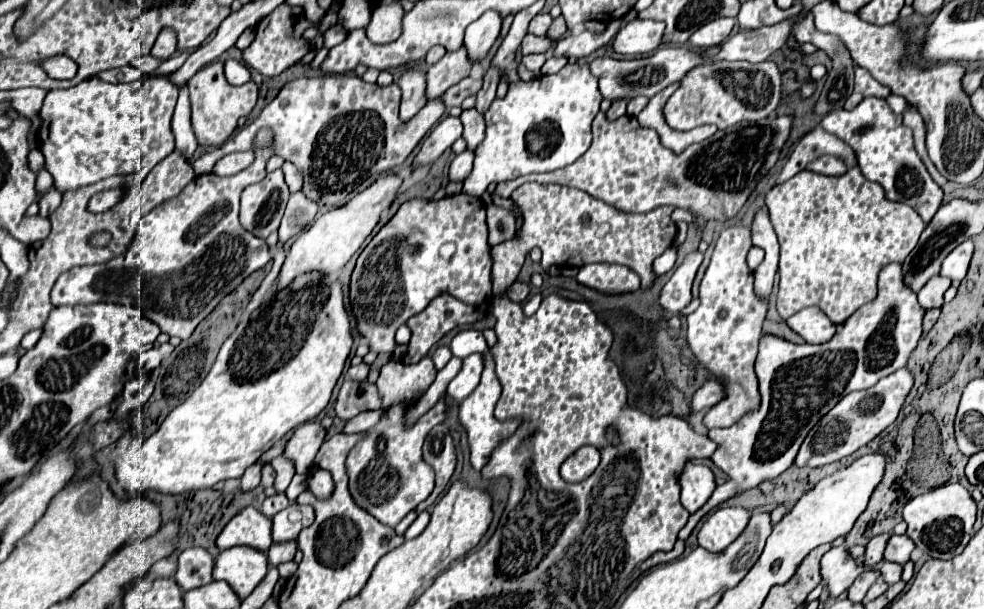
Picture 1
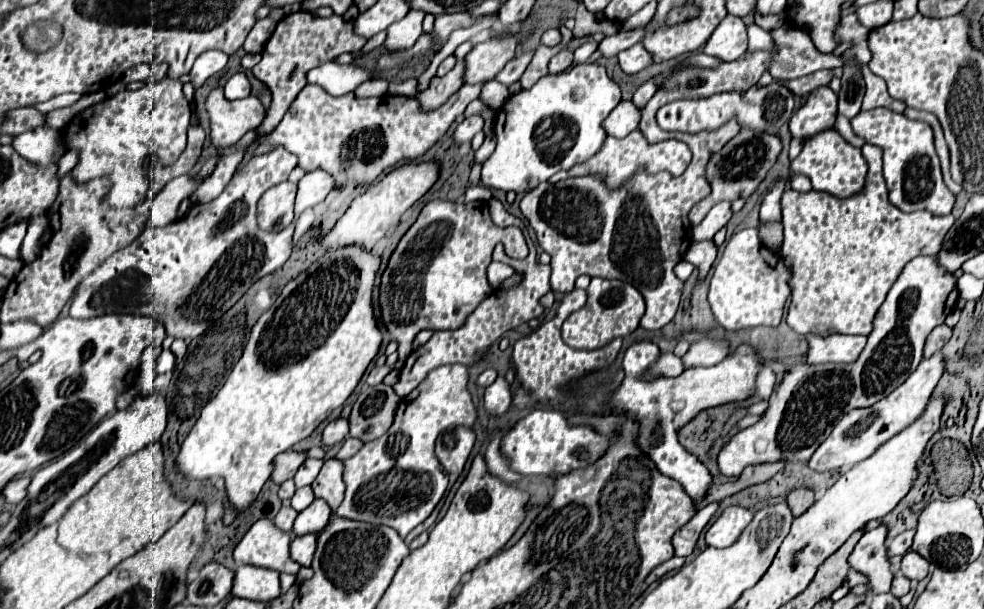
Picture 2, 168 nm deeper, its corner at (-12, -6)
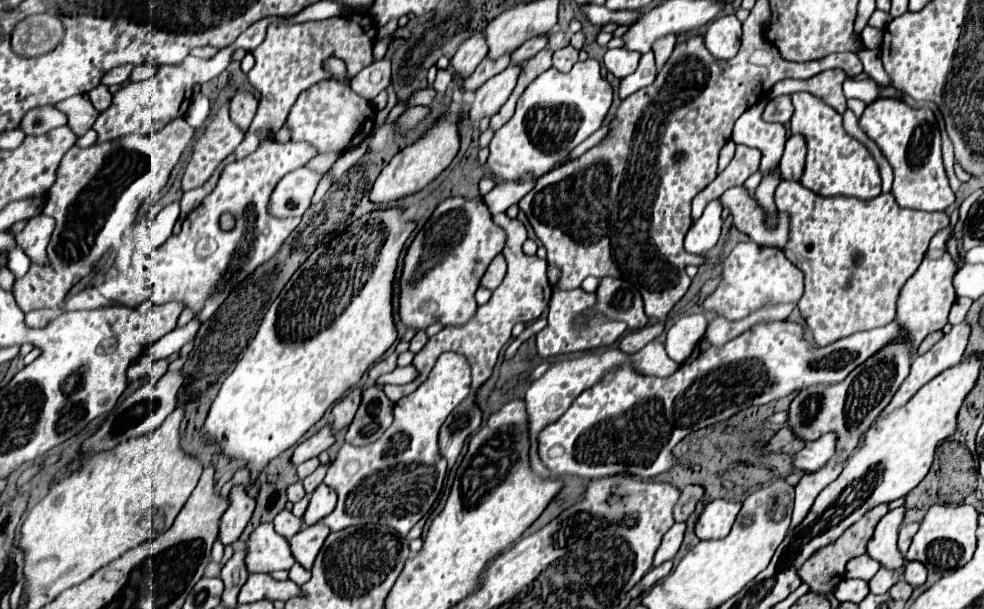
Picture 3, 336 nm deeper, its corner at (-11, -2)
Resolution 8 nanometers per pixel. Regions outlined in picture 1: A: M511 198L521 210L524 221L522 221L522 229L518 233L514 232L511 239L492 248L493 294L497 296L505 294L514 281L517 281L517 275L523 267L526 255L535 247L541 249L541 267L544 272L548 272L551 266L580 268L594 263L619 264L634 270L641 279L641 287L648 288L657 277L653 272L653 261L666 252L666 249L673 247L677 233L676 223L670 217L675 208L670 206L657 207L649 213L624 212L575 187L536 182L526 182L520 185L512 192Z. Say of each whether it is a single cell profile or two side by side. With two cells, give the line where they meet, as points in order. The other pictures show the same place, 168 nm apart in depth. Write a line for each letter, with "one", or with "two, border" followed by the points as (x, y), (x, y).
A: one

